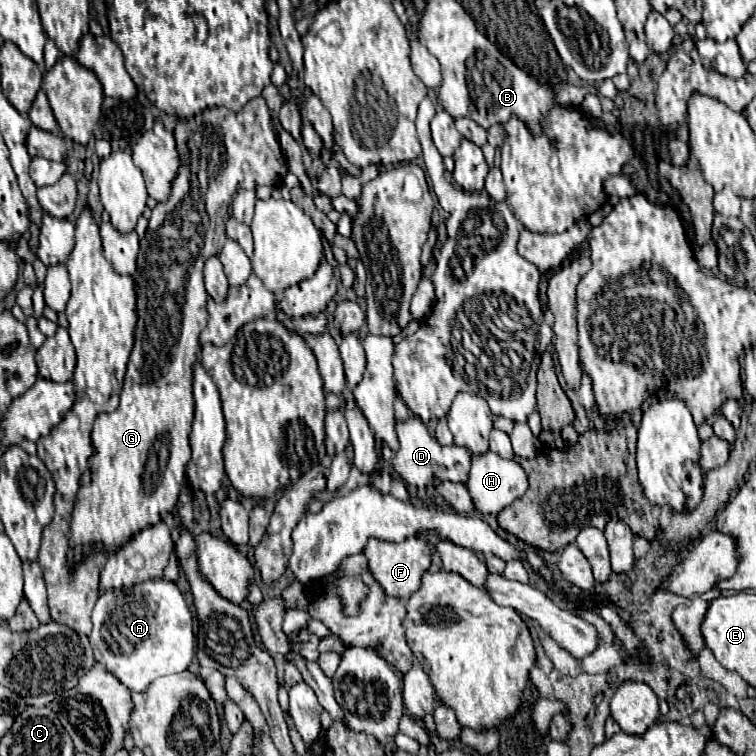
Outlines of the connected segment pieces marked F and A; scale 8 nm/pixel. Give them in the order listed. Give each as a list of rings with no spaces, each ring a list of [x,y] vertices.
[[[411,536],[399,544],[371,538],[363,552],[367,556],[369,570],[375,576],[375,580],[389,596],[399,600],[407,600],[421,586],[421,574],[431,566],[431,548],[423,538],[417,538],[417,536],[415,538]]]
[[[145,580],[131,588],[103,592],[93,608],[93,632],[89,642],[95,652],[95,660],[105,664],[129,690],[143,690],[147,684],[159,676],[183,672],[189,668],[195,654],[195,636],[191,626],[191,610],[179,592],[177,584],[171,580]]]

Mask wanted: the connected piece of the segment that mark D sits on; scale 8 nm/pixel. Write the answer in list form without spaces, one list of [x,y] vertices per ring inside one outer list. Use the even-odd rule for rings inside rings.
[[[409,416],[407,420],[395,420],[395,432],[399,438],[399,450],[391,450],[385,442],[381,442],[381,458],[409,484],[409,486],[433,486],[437,488],[441,482],[457,482],[467,484],[467,476],[471,470],[471,450],[465,446],[441,446],[437,438],[433,438],[427,426],[419,420],[419,416]]]

